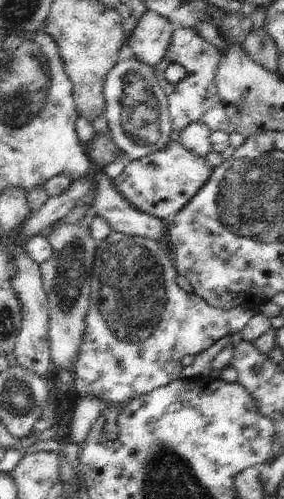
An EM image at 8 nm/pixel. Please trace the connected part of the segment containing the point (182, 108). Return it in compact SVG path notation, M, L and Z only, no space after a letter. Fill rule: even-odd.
M183 26L179 27L173 36L172 45L169 53L165 56L161 65L158 65L158 76L162 81L162 86L170 97L170 110L174 119L174 131L183 133L196 121L202 121L210 125L214 131L230 131L231 120L228 114L228 107L220 94L220 85L218 84L218 74L220 65L224 59L222 51L219 51L217 45L207 41L197 29ZM179 63L185 67L187 75L184 80L178 84L172 84L165 71L173 65Z

